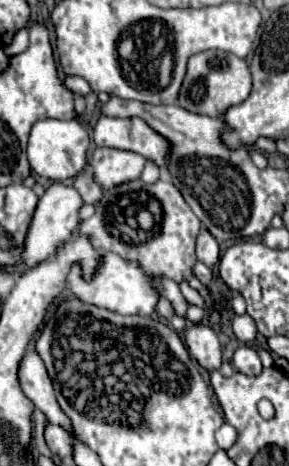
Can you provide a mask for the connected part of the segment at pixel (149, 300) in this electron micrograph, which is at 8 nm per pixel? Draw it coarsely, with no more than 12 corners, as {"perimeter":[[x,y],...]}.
{"perimeter":[[104,252],[90,280],[74,262],[70,292],[124,316],[150,316],[166,294],[178,316],[188,302],[172,280],[150,280]]}

